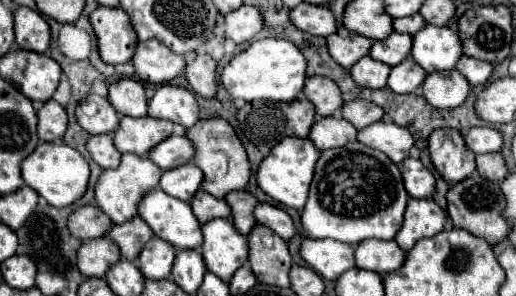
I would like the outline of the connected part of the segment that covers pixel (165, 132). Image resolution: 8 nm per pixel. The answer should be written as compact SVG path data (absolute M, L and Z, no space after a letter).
M123 116L119 128L113 132L113 142L121 154L131 152L137 156L147 156L147 152L153 146L157 146L171 134L173 134L173 124L169 120L155 120L149 116L143 118Z

